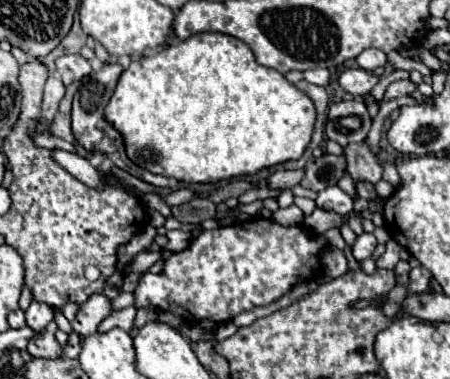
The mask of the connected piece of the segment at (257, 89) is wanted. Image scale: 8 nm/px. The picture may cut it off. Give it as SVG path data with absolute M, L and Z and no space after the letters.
M198 33L198 35L192 35L186 41L182 41L178 45L172 45L168 49L162 49L154 55L134 59L130 63L130 67L126 71L122 71L122 75L118 79L118 85L114 89L114 95L110 97L110 101L104 109L104 117L122 135L126 155L138 167L142 167L150 173L154 173L154 169L160 167L160 173L164 177L174 177L176 181L182 181L182 183L218 183L218 181L226 181L226 179L232 179L232 177L254 175L262 169L268 169L268 167L274 167L274 165L280 165L280 163L286 163L286 161L300 159L304 149L310 143L310 137L312 137L312 129L314 129L314 121L316 121L316 109L314 109L314 103L310 101L310 97L306 93L302 93L296 85L286 81L282 73L278 73L276 69L260 65L256 61L254 53L250 51L250 47L244 41L240 41L236 37L230 37L230 35L224 35L224 33Z

